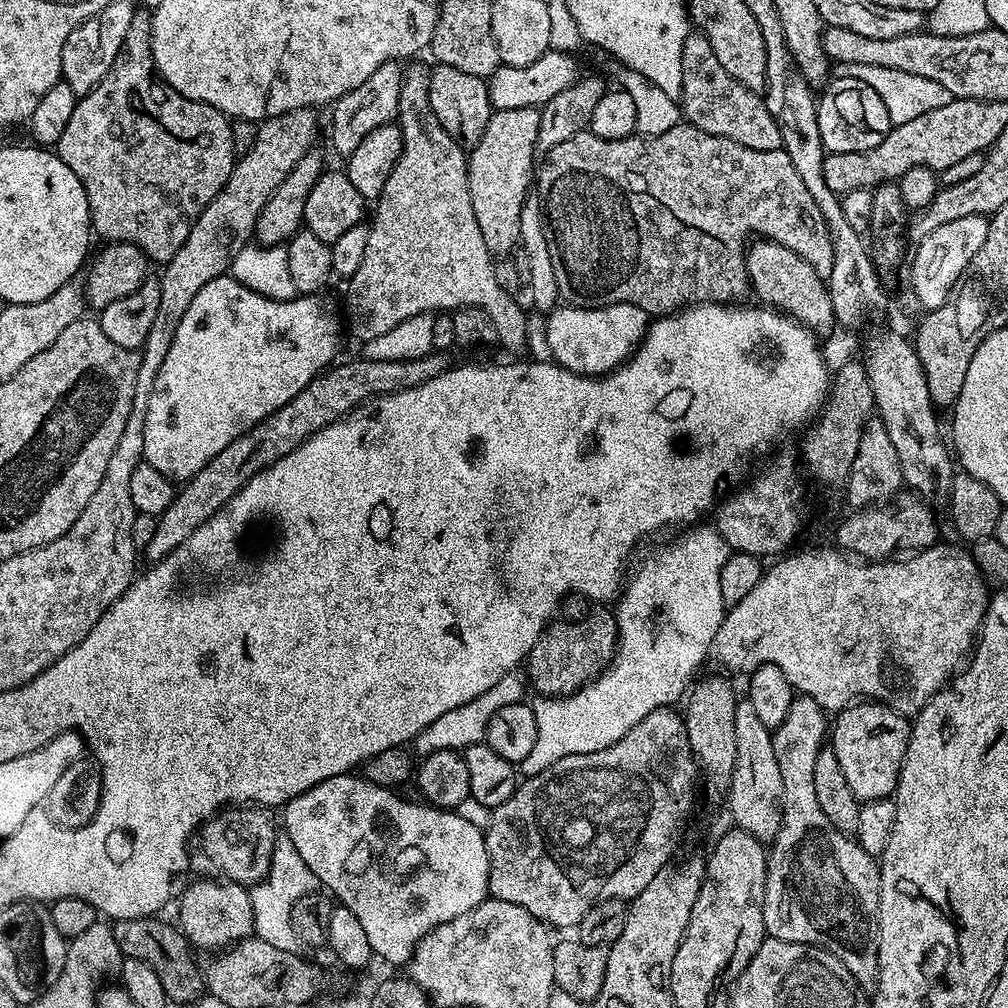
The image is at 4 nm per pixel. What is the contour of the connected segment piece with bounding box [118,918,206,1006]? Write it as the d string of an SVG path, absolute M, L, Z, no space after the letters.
M145 918L143 920L125 920L119 925L118 939L123 948L123 955L133 960L141 960L146 962L158 974L158 978L162 978L162 990L166 990L169 1001L173 1005L183 1004L189 1006L196 1002L200 997L205 995L206 985L204 982L204 973L201 965L196 965L196 960L191 956L188 937L180 931L175 923L167 924L166 921L160 920L164 918Z

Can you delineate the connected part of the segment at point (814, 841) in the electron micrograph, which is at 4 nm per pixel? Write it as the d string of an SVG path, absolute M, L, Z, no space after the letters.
M797 695L792 701L790 710L782 722L772 732L774 742L774 758L778 758L778 770L782 770L782 822L778 826L778 834L770 841L768 852L768 873L766 874L766 886L764 887L764 930L768 936L773 936L786 942L798 942L799 944L815 944L817 948L826 948L833 952L844 965L853 970L860 968L878 969L878 917L880 915L880 866L877 857L866 854L849 833L840 832L834 826L830 826L830 818L822 814L822 806L818 806L818 797L814 794L814 764L818 762L818 754L826 747L826 737L830 732L830 720L823 708L814 702L814 698Z

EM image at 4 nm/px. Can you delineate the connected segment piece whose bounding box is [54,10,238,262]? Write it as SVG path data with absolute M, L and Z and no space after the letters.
M138 10L134 14L134 22L130 24L130 30L126 30L126 38L122 41L122 50L118 50L118 58L114 58L114 62L102 78L102 82L98 82L98 86L94 90L90 90L85 96L77 99L74 114L70 114L70 123L67 124L66 131L62 133L62 138L54 145L54 151L57 156L62 158L62 162L66 162L66 166L70 166L70 170L74 170L74 174L86 190L88 209L92 215L93 233L99 239L101 236L101 241L104 242L138 246L152 262L156 262L156 260L167 262L174 258L174 254L178 254L178 250L186 242L186 238L190 234L194 222L202 214L202 210L206 210L206 206L220 193L222 186L226 186L232 168L238 159L232 137L232 120L214 106L178 94L178 90L174 90L160 79L152 57L152 17L144 10Z

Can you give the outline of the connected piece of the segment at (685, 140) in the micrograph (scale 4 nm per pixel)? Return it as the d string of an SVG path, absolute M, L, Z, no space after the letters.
M687 122L674 125L670 130L666 130L666 134L633 134L621 140L598 138L591 130L585 130L574 134L574 138L554 146L554 150L546 153L538 172L538 188L539 184L538 195L540 203L544 205L544 222L554 262L554 278L558 278L561 301L574 308L605 308L611 304L633 304L659 318L698 304L728 306L733 302L743 301L740 299L750 292L746 245L749 243L748 235L751 232L754 234L753 237L772 240L775 244L786 246L786 250L794 250L798 258L806 258L806 262L814 266L819 276L827 278L830 266L834 266L834 250L826 218L822 218L818 202L810 198L810 190L806 190L798 170L794 170L794 162L790 162L790 154L786 154L783 147L774 150L750 150L730 138L706 134L706 130L698 130Z

